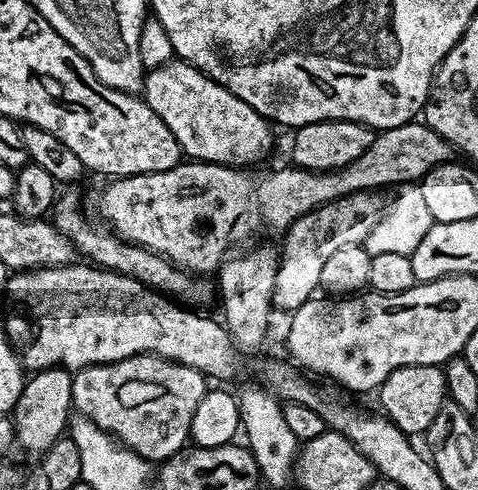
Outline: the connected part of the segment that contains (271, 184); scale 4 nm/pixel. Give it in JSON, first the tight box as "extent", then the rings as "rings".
{"extent":[101,120,454,276],"rings":[[[414,120],[380,131],[363,156],[338,170],[273,170],[257,179],[251,174],[244,174],[246,171],[241,168],[215,162],[183,160],[175,168],[163,172],[121,176],[110,181],[113,183],[102,192],[101,214],[106,218],[104,221],[111,227],[112,233],[122,242],[132,242],[134,246],[152,250],[194,276],[209,276],[220,271],[221,263],[230,257],[231,252],[248,247],[252,238],[259,237],[261,226],[277,236],[284,235],[290,224],[307,212],[318,210],[328,202],[335,202],[357,191],[377,192],[381,190],[380,186],[396,188],[402,184],[416,183],[440,162],[450,161],[454,154],[453,147],[443,140],[443,136],[439,136],[439,132],[426,126],[424,121]]]}

